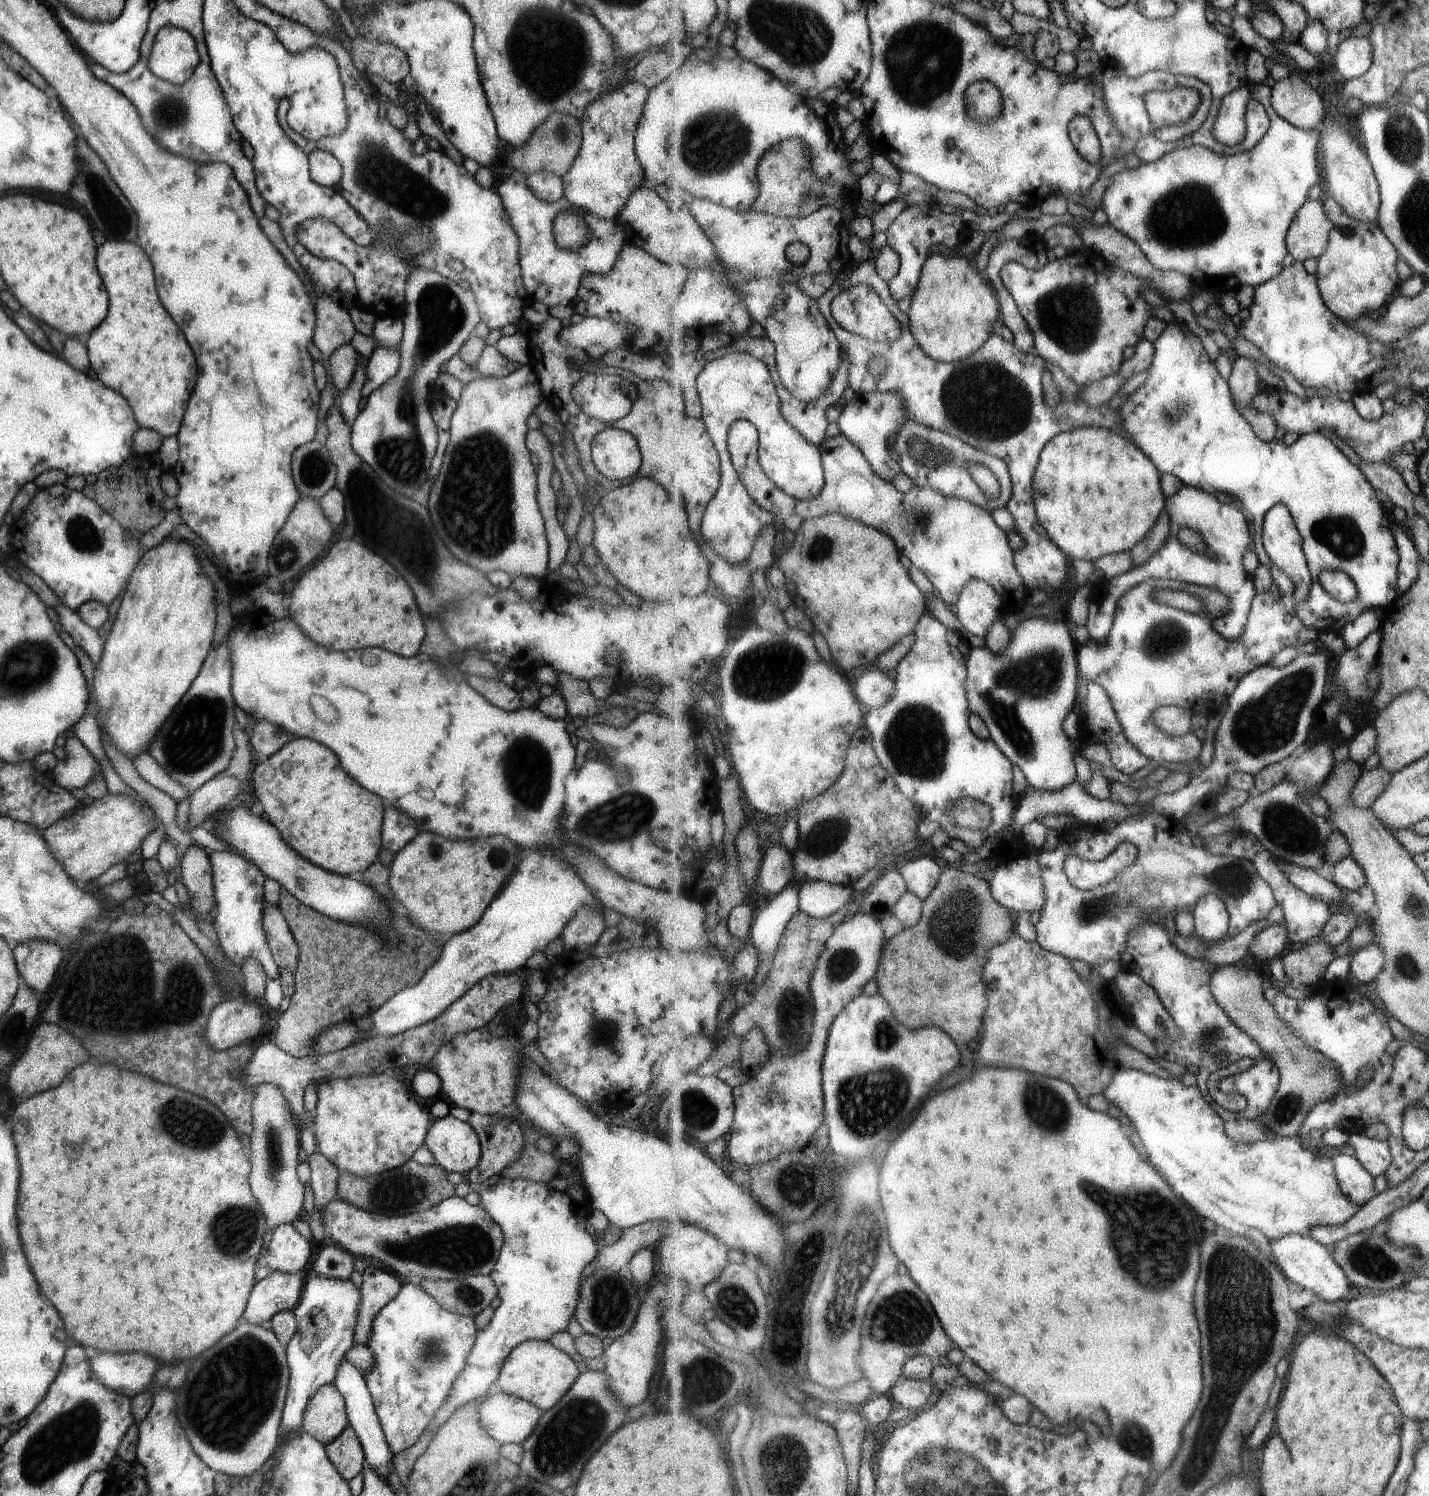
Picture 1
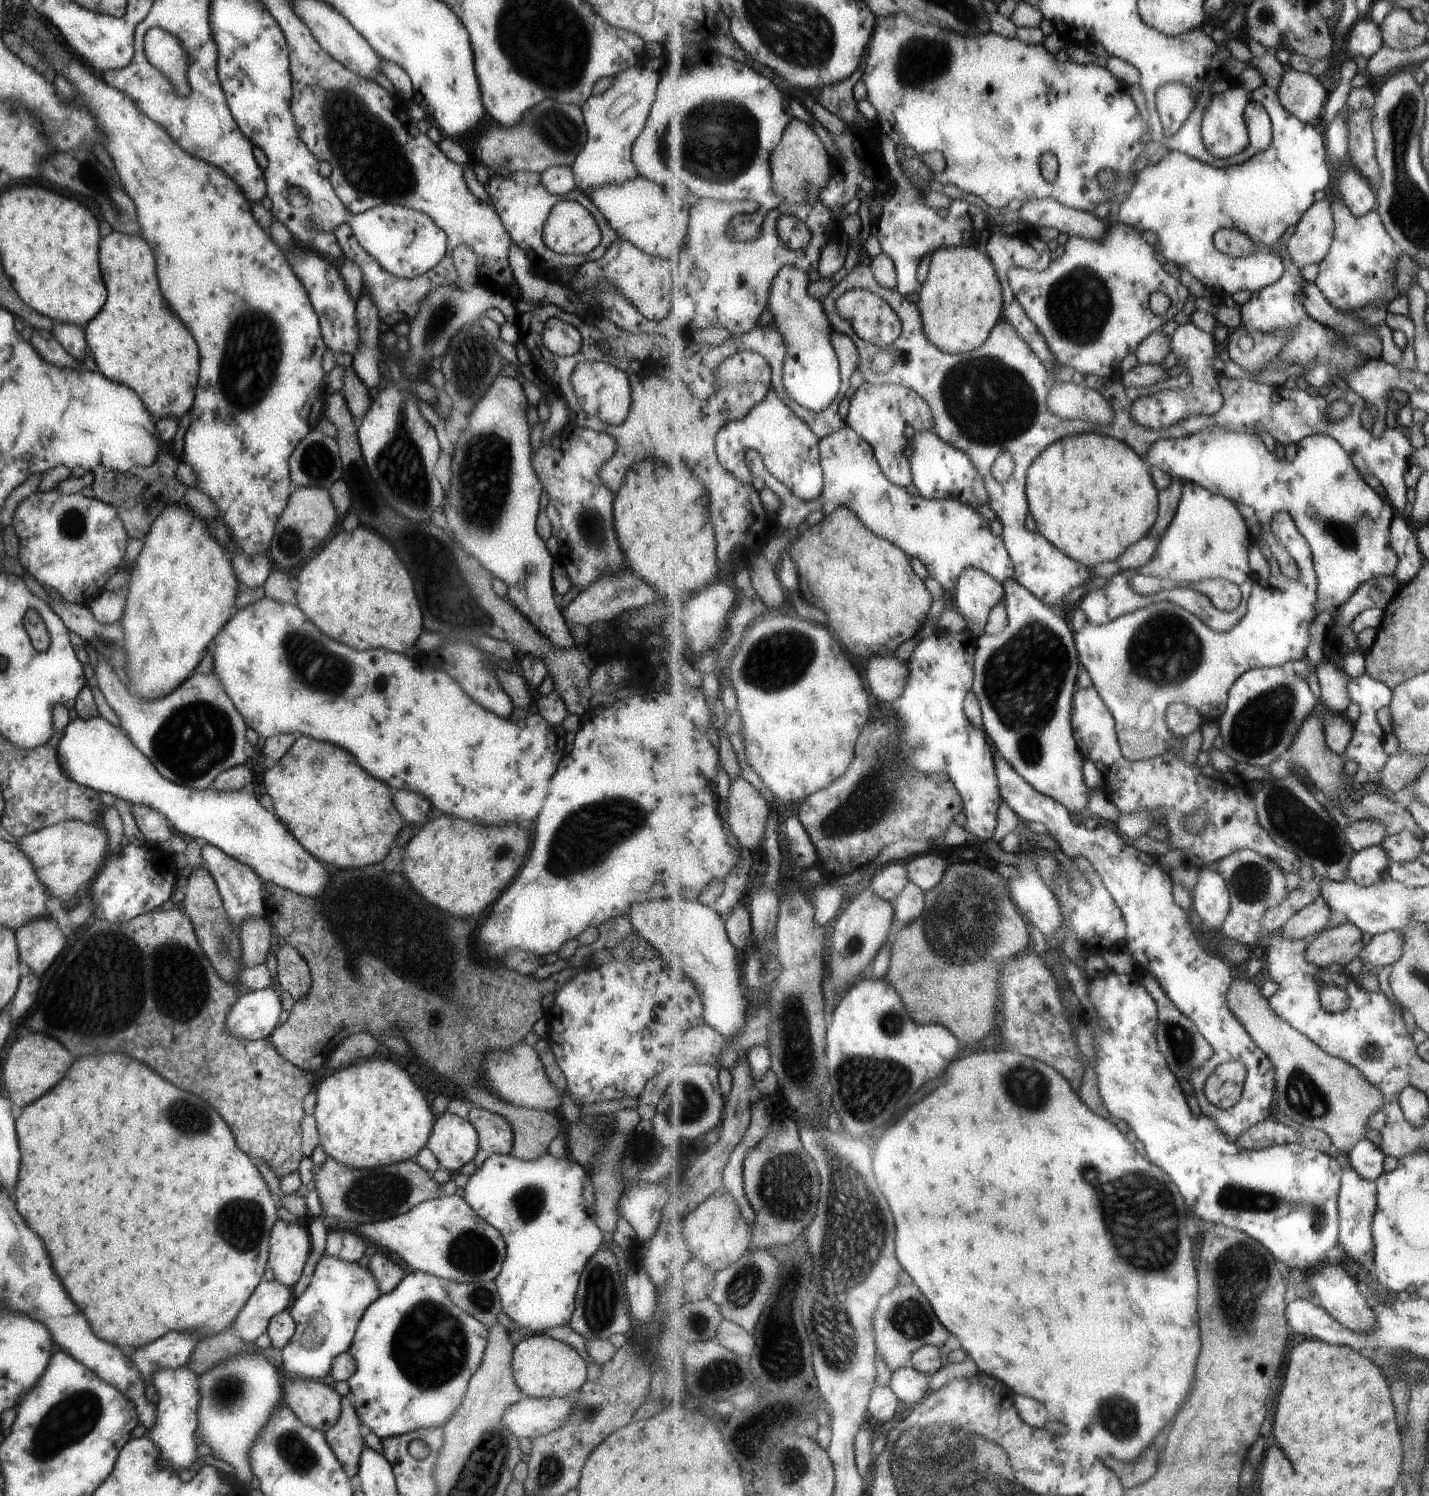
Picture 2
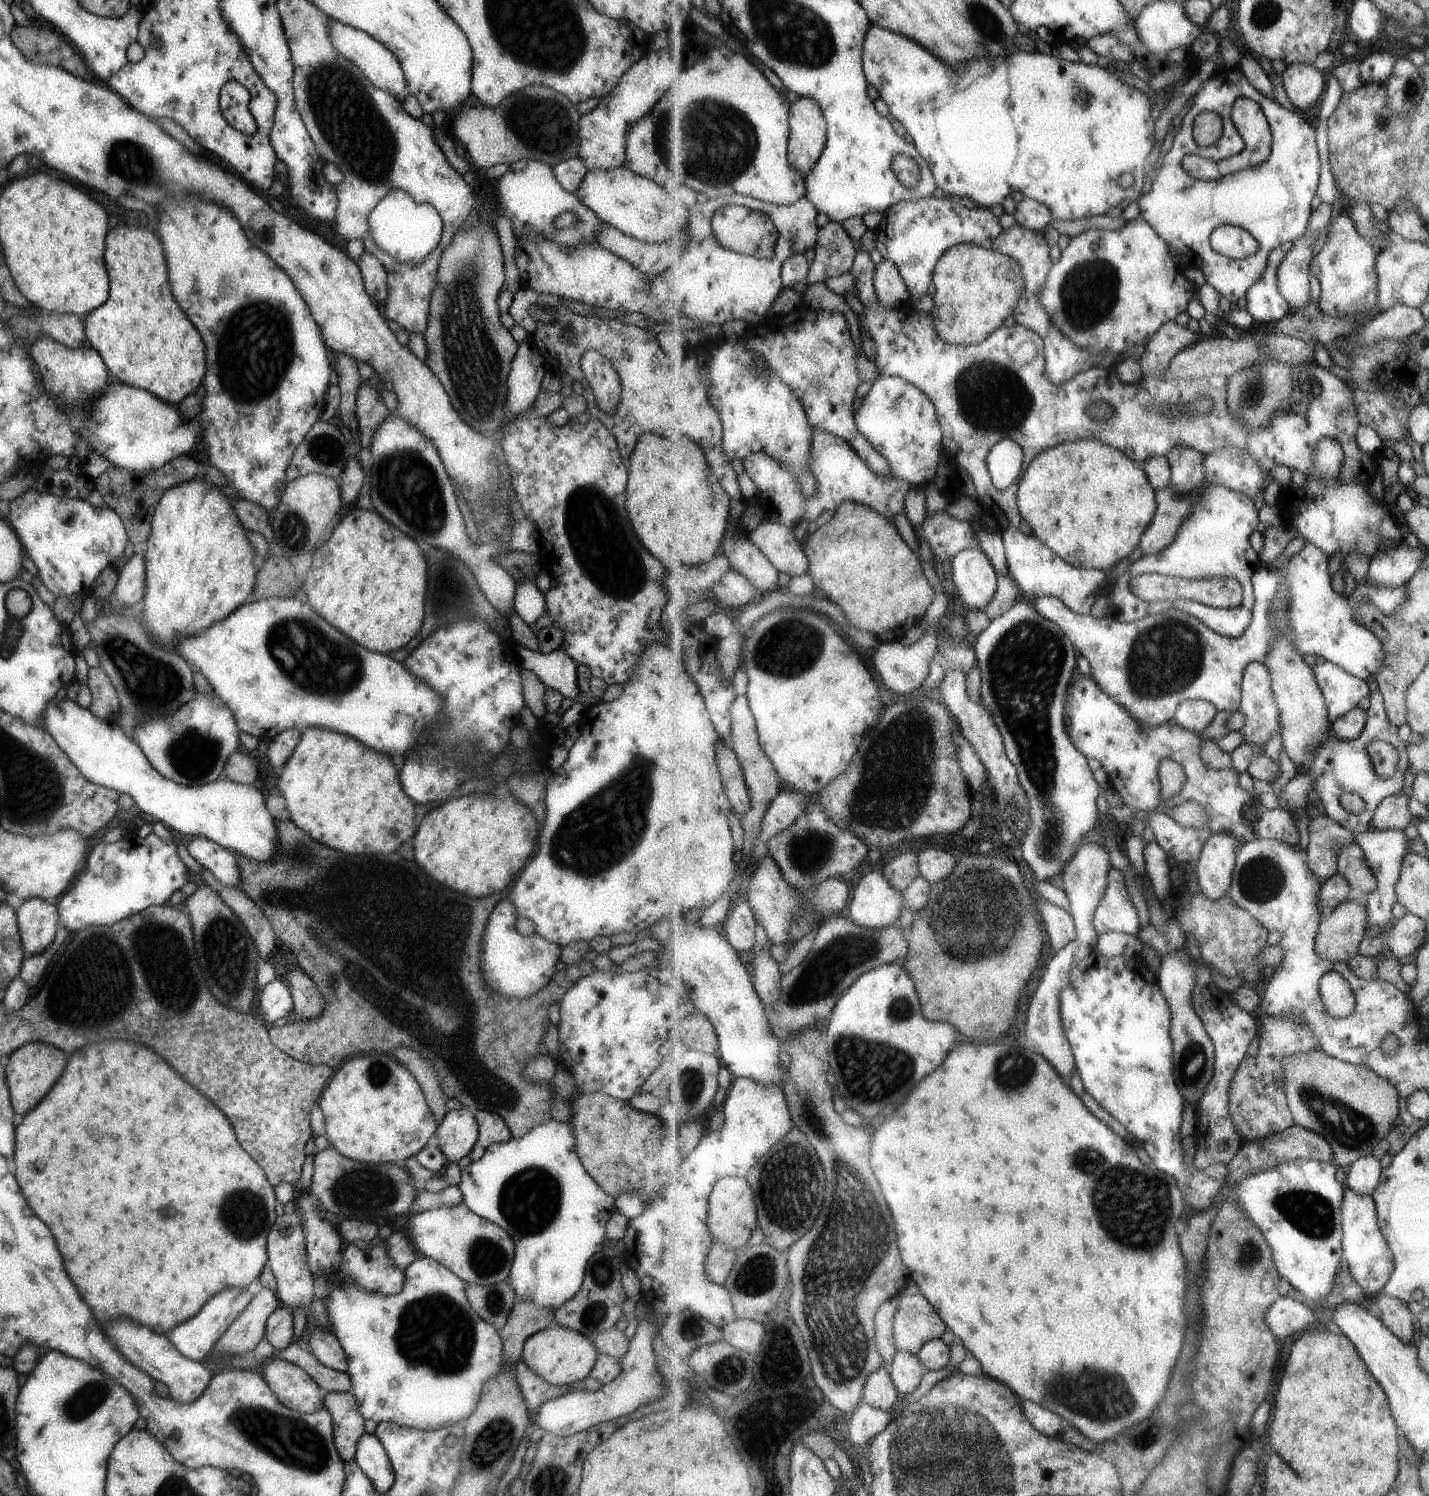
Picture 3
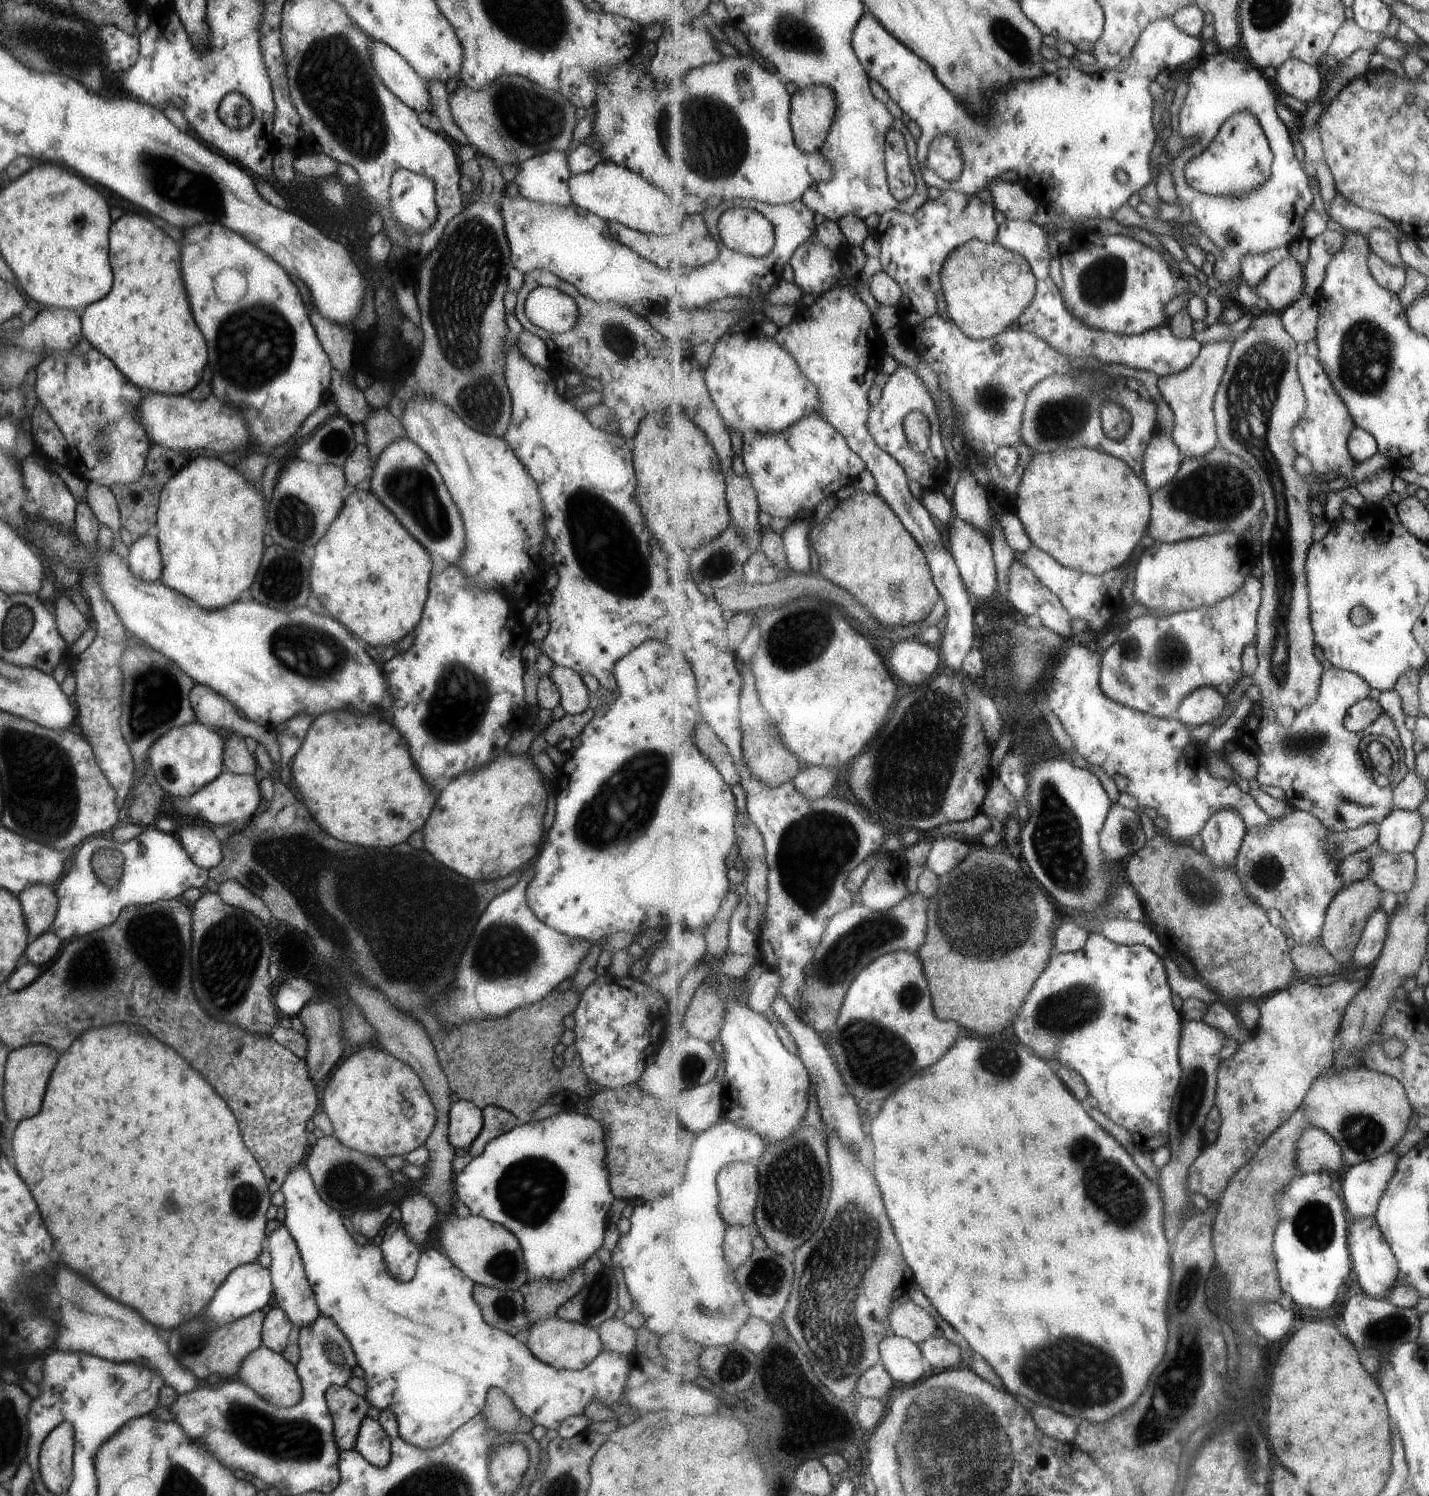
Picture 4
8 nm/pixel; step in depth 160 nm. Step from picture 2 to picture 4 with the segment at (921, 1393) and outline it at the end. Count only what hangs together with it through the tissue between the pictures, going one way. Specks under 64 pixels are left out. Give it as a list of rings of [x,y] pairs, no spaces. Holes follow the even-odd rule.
[[[891,1333],[880,1343],[881,1363],[897,1384],[909,1386],[925,1376],[926,1356],[912,1340]]]

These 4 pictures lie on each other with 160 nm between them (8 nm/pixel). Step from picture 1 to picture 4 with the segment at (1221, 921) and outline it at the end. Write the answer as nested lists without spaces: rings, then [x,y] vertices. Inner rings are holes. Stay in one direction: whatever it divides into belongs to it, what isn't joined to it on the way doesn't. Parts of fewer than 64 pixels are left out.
[[[1235,809],[1218,810],[1201,832],[1204,851],[1216,867],[1234,867],[1246,834],[1245,821]]]

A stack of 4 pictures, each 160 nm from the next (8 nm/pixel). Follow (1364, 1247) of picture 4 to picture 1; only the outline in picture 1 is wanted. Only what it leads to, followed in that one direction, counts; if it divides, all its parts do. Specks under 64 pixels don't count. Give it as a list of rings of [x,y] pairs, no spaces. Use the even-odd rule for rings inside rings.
[[[1336,1155],[1334,1167],[1342,1191],[1360,1209],[1375,1195],[1375,1177],[1361,1164],[1355,1155]]]

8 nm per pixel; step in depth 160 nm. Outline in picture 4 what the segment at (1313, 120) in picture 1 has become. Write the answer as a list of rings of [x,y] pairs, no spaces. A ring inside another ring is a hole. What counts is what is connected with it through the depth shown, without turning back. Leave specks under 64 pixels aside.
[[[1289,59],[1278,68],[1275,83],[1287,95],[1303,102],[1317,101],[1323,93],[1323,78],[1317,67],[1301,59]]]

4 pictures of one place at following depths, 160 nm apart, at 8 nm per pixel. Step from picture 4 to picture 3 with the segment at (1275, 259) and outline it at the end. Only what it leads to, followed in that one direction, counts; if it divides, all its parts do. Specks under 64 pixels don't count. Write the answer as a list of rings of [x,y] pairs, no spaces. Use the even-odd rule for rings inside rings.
[[[1287,246],[1272,250],[1265,272],[1246,296],[1247,310],[1253,315],[1257,325],[1272,326],[1293,312],[1292,306],[1282,297],[1278,287],[1277,273],[1285,260],[1286,249]]]

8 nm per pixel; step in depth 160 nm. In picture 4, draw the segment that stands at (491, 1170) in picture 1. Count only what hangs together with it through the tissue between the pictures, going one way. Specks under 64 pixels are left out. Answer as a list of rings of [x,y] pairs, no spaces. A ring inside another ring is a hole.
[[[485,1105],[482,1109],[481,1130],[477,1133],[475,1140],[467,1148],[472,1157],[479,1156],[485,1145],[495,1137],[509,1132],[513,1127],[519,1125],[519,1121],[506,1110],[495,1105]]]

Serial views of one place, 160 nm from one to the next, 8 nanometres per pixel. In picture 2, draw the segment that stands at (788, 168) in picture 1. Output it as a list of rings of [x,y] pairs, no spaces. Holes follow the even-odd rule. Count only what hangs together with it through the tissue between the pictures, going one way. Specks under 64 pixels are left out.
[[[792,120],[785,129],[781,142],[773,151],[771,157],[772,179],[774,191],[780,202],[789,204],[803,204],[820,202],[820,190],[825,188],[831,178],[832,159],[825,144],[817,136],[807,120]]]

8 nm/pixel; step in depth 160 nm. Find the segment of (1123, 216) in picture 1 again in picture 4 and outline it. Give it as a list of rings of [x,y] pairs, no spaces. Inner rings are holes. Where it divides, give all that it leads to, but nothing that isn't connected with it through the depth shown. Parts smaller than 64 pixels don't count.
[[[1218,49],[1215,54],[1202,58],[1199,64],[1192,68],[1187,78],[1189,90],[1178,114],[1178,132],[1182,140],[1196,138],[1196,141],[1191,145],[1193,154],[1187,158],[1185,156],[1187,150],[1185,152],[1181,150],[1179,156],[1174,161],[1167,161],[1165,166],[1169,168],[1174,181],[1174,188],[1177,194],[1175,204],[1179,208],[1179,212],[1182,212],[1183,209],[1189,210],[1195,219],[1192,227],[1196,230],[1196,233],[1202,231],[1214,245],[1223,251],[1223,259],[1214,259],[1213,272],[1215,273],[1215,278],[1222,284],[1228,284],[1229,280],[1233,280],[1237,286],[1239,281],[1243,279],[1242,258],[1244,256],[1248,254],[1263,254],[1281,247],[1289,247],[1293,241],[1303,238],[1301,233],[1301,230],[1303,230],[1303,218],[1309,212],[1309,208],[1313,206],[1313,188],[1311,188],[1311,178],[1309,178],[1311,170],[1308,166],[1301,165],[1301,162],[1297,160],[1295,146],[1293,146],[1289,130],[1281,122],[1281,118],[1277,114],[1277,103],[1280,101],[1280,97],[1276,88],[1268,78],[1263,76],[1262,70],[1253,66],[1249,60],[1239,62],[1239,60],[1233,60],[1227,55],[1227,52]],[[1240,111],[1251,111],[1259,119],[1260,125],[1265,131],[1274,154],[1271,178],[1262,187],[1242,197],[1229,198],[1202,193],[1192,184],[1189,184],[1186,176],[1188,164],[1195,156],[1201,154],[1208,144],[1211,144],[1211,140],[1219,134],[1221,126]]]

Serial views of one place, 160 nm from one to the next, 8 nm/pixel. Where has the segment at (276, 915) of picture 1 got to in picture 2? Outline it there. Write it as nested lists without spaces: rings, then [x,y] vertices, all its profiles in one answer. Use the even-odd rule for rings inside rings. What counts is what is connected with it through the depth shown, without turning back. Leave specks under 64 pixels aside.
[[[279,942],[276,952],[275,978],[279,986],[288,992],[294,1001],[304,999],[310,991],[310,970],[302,956],[285,942]]]

